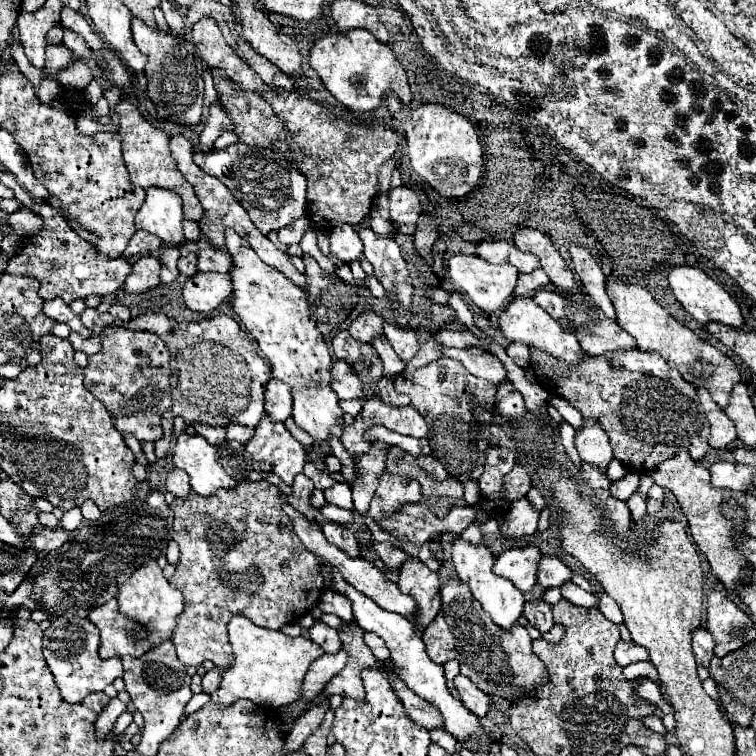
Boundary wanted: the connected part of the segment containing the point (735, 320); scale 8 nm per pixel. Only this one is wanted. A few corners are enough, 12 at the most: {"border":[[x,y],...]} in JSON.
{"border":[[673,267],[669,287],[699,323],[743,327],[735,299],[695,267]]}

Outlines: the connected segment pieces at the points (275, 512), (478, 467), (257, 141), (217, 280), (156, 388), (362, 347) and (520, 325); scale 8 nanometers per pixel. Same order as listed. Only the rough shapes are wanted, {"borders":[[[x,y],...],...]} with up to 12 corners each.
{"borders":[[[311,479],[169,507],[185,665],[227,669],[231,615],[265,629],[317,605]],[[441,357],[393,379],[431,455],[479,479],[497,385]],[[213,69],[239,141],[273,149],[285,127],[255,93]],[[197,273],[183,287],[191,311],[209,313],[231,295],[227,273]],[[107,327],[85,387],[119,433],[163,437],[169,351],[149,331]],[[339,331],[333,337],[337,359],[351,363],[363,383],[383,377],[383,363],[369,343]],[[531,297],[499,315],[509,341],[535,345],[577,365],[577,337]]]}

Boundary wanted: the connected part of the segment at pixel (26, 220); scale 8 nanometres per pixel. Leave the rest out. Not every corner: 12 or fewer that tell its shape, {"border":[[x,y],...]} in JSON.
{"border":[[27,207],[5,215],[5,223],[27,237],[41,227],[41,219]]}

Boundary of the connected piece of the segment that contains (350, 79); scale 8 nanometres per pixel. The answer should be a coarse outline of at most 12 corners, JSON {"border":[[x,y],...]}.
{"border":[[369,31],[319,39],[309,53],[327,91],[355,111],[413,99],[391,47]]}

